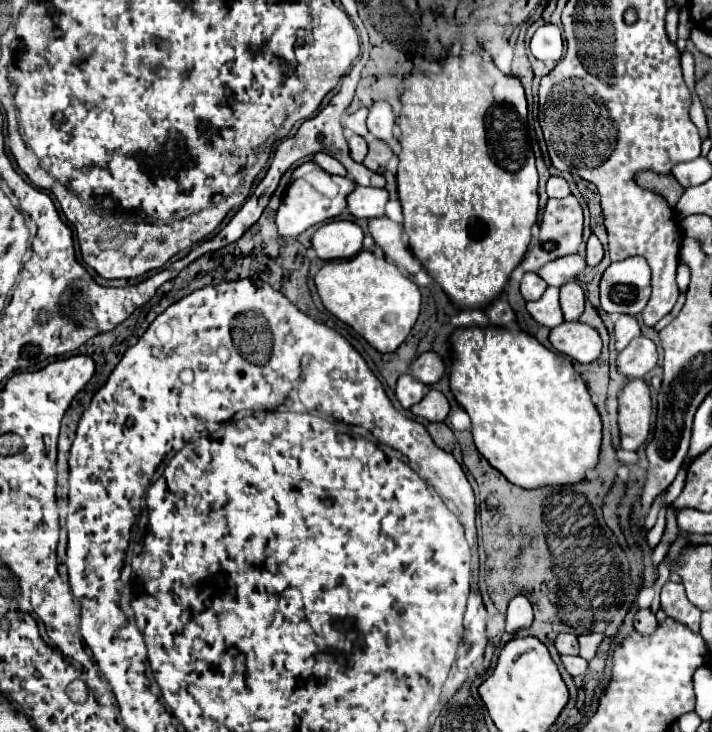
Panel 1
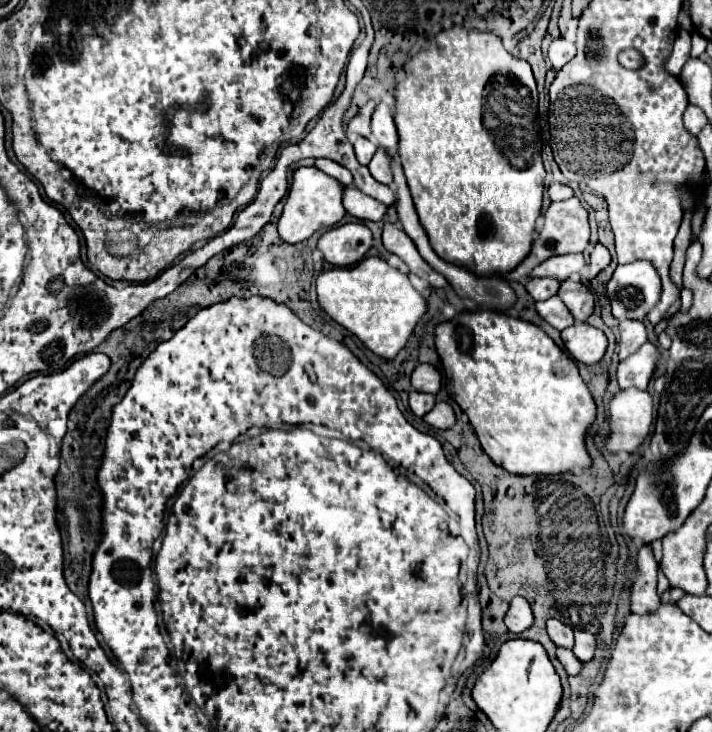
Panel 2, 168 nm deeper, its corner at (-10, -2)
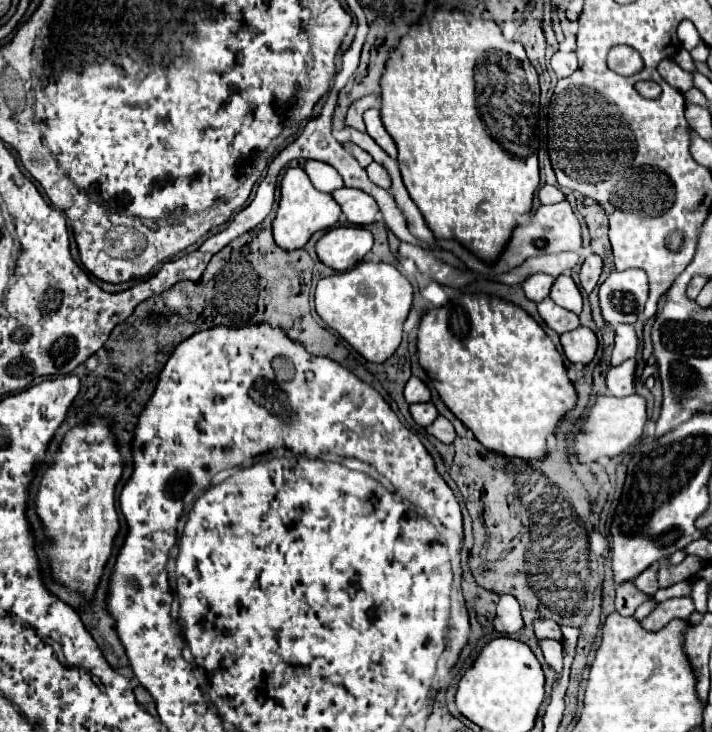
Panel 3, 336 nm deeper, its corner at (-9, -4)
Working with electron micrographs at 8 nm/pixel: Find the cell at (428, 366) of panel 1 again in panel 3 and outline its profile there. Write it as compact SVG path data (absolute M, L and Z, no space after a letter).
M412 376L412 378L408 380L406 388L404 388L404 398L406 398L408 404L428 402L428 400L430 400L430 390L428 390L428 386L426 386L420 378Z

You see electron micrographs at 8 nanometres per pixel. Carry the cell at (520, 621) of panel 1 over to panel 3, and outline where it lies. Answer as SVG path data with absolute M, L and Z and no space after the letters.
M504 594L500 596L500 602L496 606L496 618L494 618L494 628L500 634L514 634L522 628L522 616L520 616L520 604L514 596Z

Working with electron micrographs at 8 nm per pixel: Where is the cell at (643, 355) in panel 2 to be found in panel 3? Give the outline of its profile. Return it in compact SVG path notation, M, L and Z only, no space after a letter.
M626 360L620 366L612 366L606 374L606 386L610 396L628 396L634 392L634 370L636 362Z

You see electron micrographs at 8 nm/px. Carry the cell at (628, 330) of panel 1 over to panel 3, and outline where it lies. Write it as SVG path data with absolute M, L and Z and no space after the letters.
M618 324L616 326L616 342L612 350L612 366L622 364L628 358L634 358L638 352L638 338L636 330L630 324Z

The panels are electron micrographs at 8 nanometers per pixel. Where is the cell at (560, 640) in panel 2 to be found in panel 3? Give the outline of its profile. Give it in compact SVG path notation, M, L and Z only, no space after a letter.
M546 618L534 620L534 634L536 634L538 638L552 638L552 640L562 640L560 626L558 626L554 620L546 620Z

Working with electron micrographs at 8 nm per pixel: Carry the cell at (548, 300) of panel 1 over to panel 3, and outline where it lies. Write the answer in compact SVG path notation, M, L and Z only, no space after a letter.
M550 298L542 300L538 304L538 312L542 316L542 320L552 328L556 330L558 334L564 334L564 332L570 332L570 330L576 330L580 326L578 322L578 316L570 310L564 310L560 308L556 302L552 302Z

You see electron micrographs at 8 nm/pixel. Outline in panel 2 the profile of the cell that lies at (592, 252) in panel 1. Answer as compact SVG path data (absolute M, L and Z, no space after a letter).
M597 244L589 256L589 280L595 278L603 268L607 268L611 262L611 254L603 244Z

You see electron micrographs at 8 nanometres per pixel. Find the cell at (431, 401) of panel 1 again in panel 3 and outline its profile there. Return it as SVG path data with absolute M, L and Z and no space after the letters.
M438 416L438 418L426 428L426 432L432 434L434 438L438 438L442 444L452 444L454 438L456 438L454 426L452 426L444 416Z

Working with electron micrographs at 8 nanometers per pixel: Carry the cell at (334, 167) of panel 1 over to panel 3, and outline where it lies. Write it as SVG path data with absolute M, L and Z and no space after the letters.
M308 160L308 162L304 164L304 172L306 172L308 178L312 180L314 188L320 190L320 192L334 192L334 190L338 190L338 188L344 186L342 176L340 176L332 166L328 166L326 162Z

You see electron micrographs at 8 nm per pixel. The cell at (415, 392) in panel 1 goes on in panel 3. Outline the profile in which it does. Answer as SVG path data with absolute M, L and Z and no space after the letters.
M426 402L426 404L412 404L412 406L410 406L410 414L412 414L414 422L420 424L420 426L424 426L424 428L430 426L430 424L438 418L438 410L434 408L432 402Z

